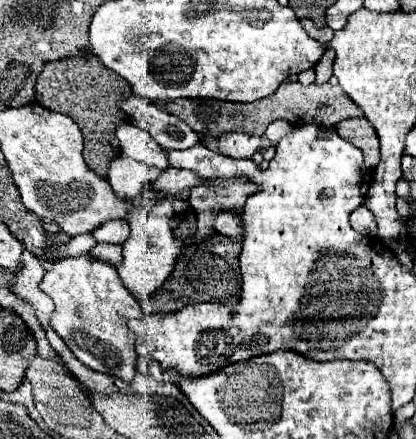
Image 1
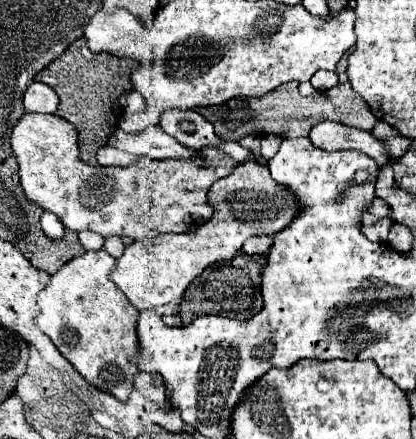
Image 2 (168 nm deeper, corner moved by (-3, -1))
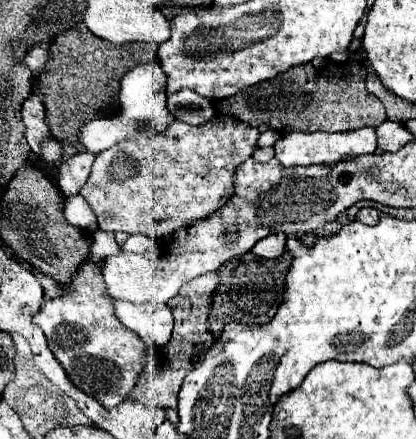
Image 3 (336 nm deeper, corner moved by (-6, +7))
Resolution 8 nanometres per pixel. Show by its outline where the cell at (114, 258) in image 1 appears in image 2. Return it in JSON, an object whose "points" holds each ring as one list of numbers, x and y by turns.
{"points":[[110,236,110,238,106,238,106,242,104,242,104,250,106,250,110,256,118,258,118,256,124,252,124,244,122,244,122,240,120,240,118,236]]}

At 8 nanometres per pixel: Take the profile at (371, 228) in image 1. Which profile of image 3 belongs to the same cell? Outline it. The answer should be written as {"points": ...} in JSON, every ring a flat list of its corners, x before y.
{"points":[[365,206,357,213,356,220,365,225,375,226,380,220,380,215,381,212,379,212,379,208,375,208,375,206]]}

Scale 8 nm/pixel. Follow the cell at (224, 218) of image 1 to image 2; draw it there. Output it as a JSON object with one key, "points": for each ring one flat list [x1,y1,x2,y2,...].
{"points":[[252,236,244,242,242,250,246,254,266,254,268,252,268,244,272,244,272,236]]}

